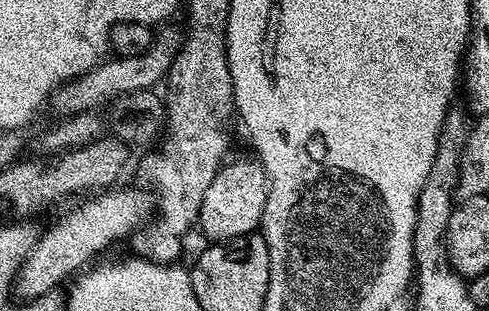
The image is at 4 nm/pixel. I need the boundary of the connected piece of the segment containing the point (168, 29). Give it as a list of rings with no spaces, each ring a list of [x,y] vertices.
[[[166,23],[154,35],[153,44],[142,55],[127,58],[111,58],[105,63],[106,66],[98,66],[90,74],[86,74],[78,79],[68,81],[67,86],[52,97],[51,108],[58,113],[58,117],[74,115],[78,112],[91,112],[100,109],[100,104],[104,100],[109,100],[117,96],[131,94],[139,90],[145,90],[161,83],[168,77],[169,70],[174,59],[181,50],[184,40],[184,29],[180,23]]]

